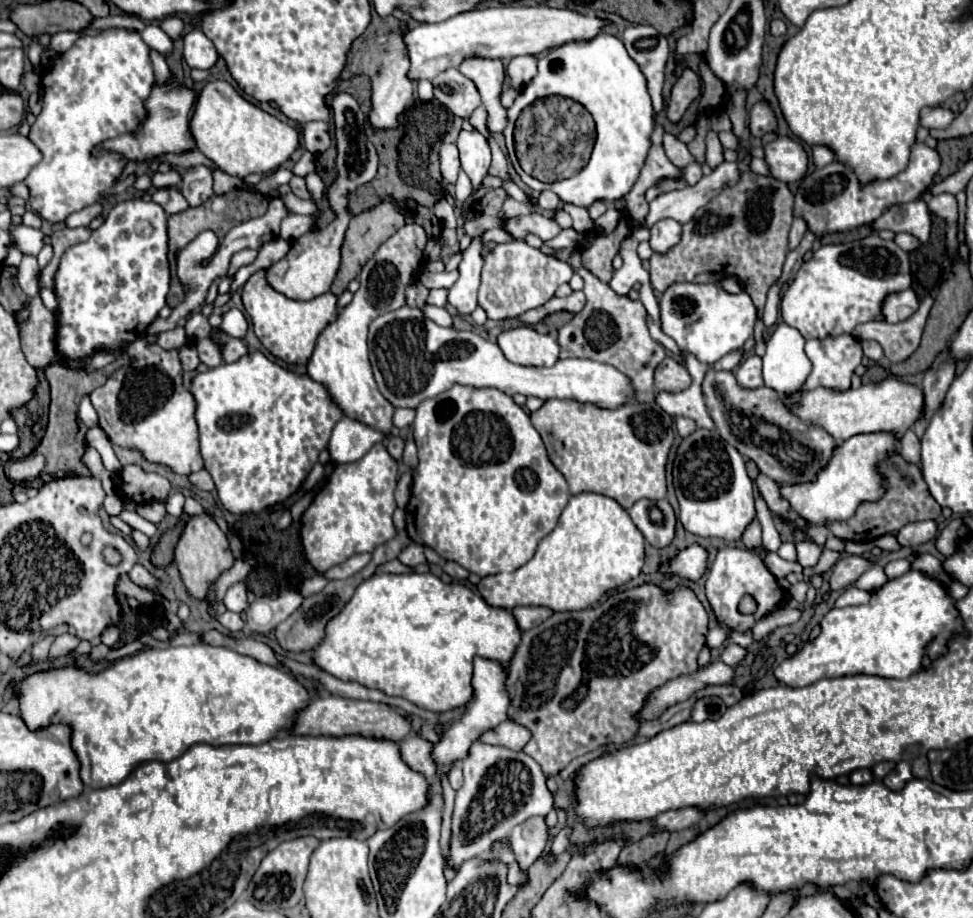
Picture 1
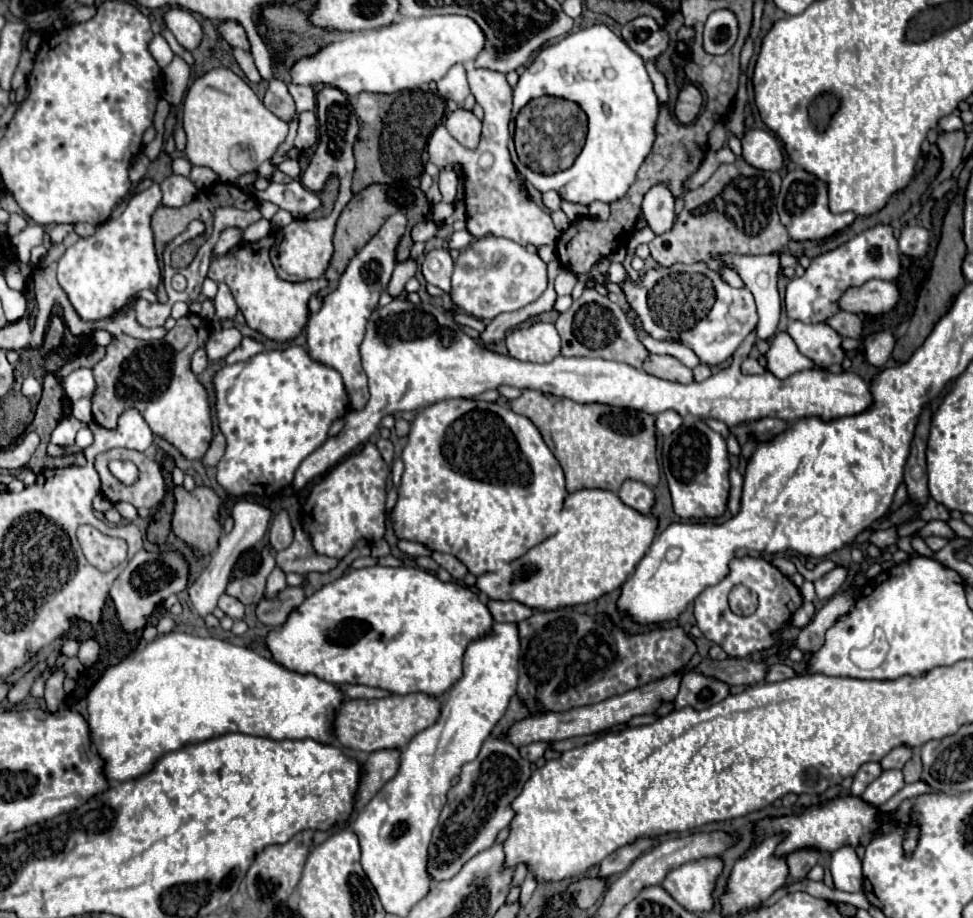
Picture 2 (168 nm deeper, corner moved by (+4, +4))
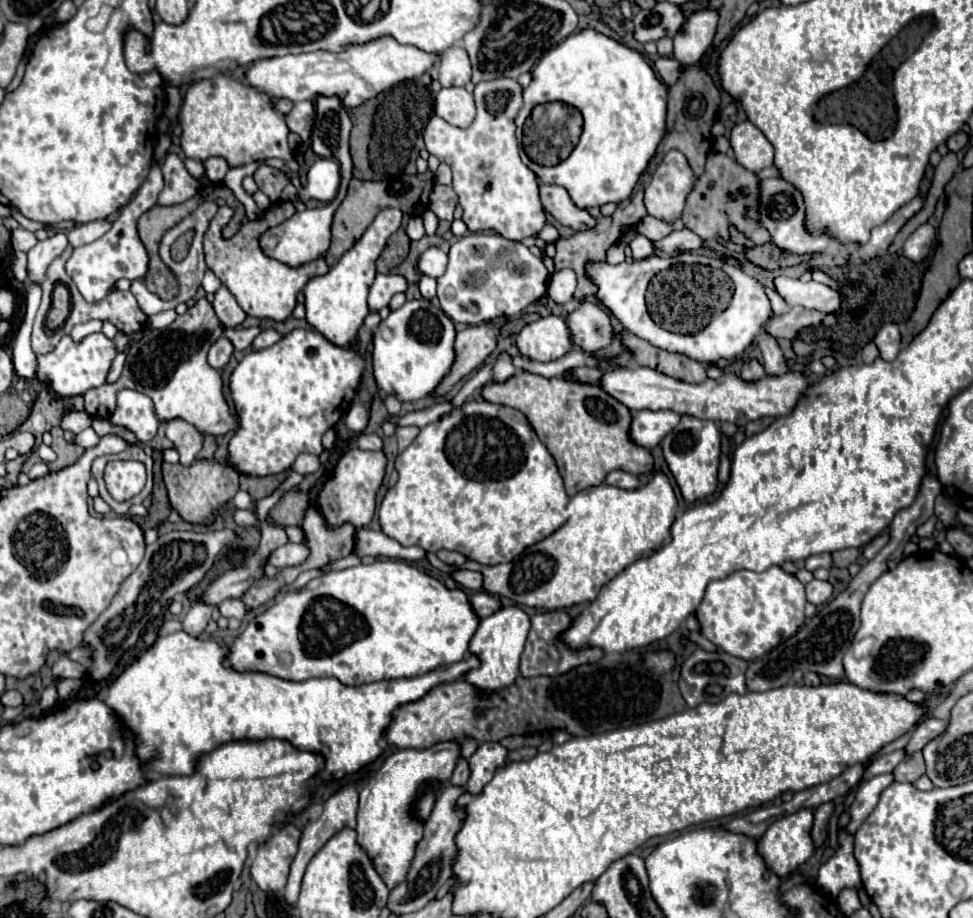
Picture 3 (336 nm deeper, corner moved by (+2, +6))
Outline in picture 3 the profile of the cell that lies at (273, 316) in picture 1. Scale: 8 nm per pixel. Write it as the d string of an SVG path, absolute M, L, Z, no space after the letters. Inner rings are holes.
M277 201L257 221L245 223L231 239L225 239L221 233L223 221L231 221L233 211L227 205L223 205L223 207L219 207L215 219L211 221L209 231L205 233L203 247L205 247L207 267L221 279L223 285L229 287L229 291L235 295L237 303L251 317L287 321L297 305L297 295L305 289L305 285L309 283L309 277L319 277L319 275L325 275L329 271L323 257L315 259L313 263L301 265L297 269L265 257L263 249L259 247L261 233L265 233L265 229L271 229L273 225L279 225L281 221L287 221L293 213L295 213L295 207L291 201Z

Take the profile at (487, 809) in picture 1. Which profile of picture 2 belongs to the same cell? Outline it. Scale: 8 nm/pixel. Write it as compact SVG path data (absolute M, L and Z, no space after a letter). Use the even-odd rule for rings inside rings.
M491 737L483 743L477 759L463 765L461 779L449 789L447 805L441 811L439 825L429 843L427 873L435 883L451 879L471 857L495 843L497 835L507 829L513 819L515 813L511 811L511 799L519 795L529 775L531 763L525 761L511 743Z

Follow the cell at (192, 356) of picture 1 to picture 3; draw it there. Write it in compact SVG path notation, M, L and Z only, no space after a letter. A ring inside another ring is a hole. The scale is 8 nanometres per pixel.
M221 337L221 339L217 339L217 341L213 343L213 347L209 349L207 361L209 361L209 365L211 365L213 369L223 369L223 367L229 363L231 353L233 353L231 343L229 343L225 337Z

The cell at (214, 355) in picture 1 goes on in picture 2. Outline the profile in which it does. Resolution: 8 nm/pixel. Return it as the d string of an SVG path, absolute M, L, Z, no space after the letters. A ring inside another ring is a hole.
M221 329L219 333L213 333L209 341L205 343L205 351L209 355L209 361L221 361L225 359L235 347L239 347L243 335L237 329Z

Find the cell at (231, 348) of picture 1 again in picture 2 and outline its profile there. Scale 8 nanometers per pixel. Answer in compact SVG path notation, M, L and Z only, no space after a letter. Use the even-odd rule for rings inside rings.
M245 337L243 343L241 343L235 351L231 351L231 353L225 357L225 361L227 361L227 363L247 361L247 359L251 359L253 355L257 355L257 353L261 353L261 351L263 351L263 343L251 339L251 337Z

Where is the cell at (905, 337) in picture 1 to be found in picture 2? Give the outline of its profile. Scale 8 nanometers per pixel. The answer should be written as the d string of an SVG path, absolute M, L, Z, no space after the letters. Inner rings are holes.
M839 311L835 315L831 315L827 321L825 321L831 329L835 329L841 337L861 337L863 333L863 319L855 313L847 313L847 311Z

